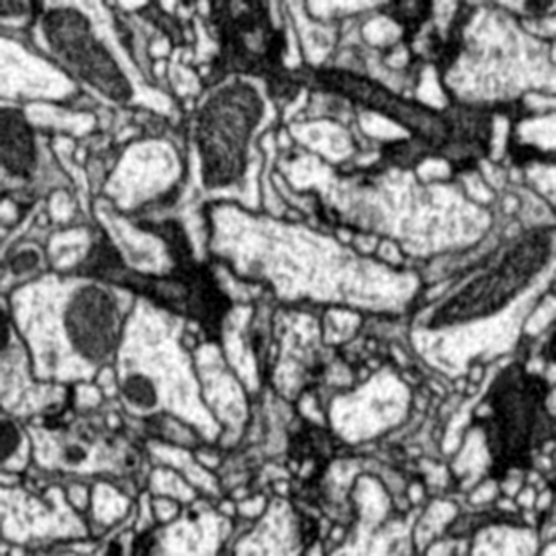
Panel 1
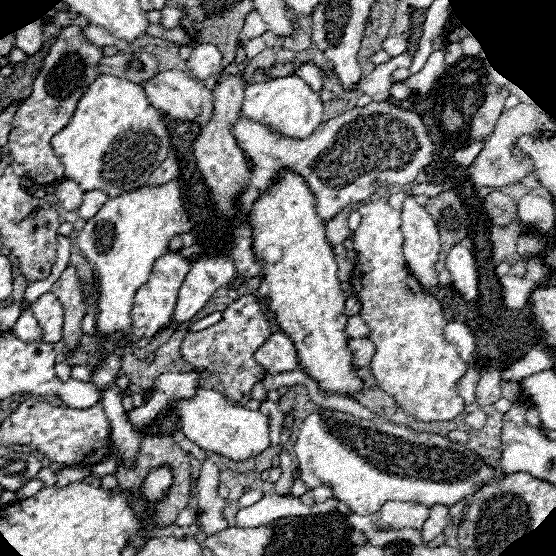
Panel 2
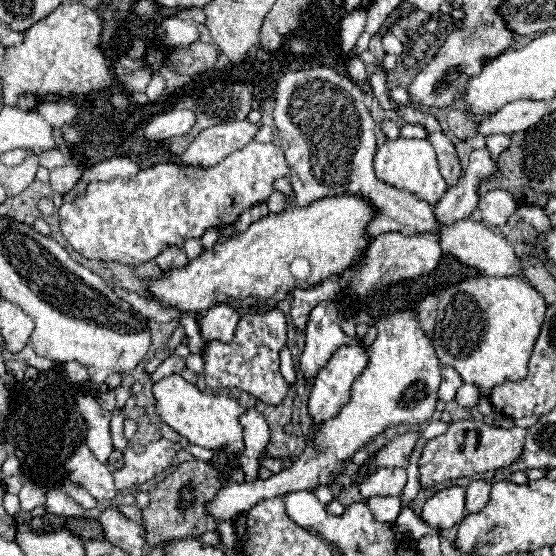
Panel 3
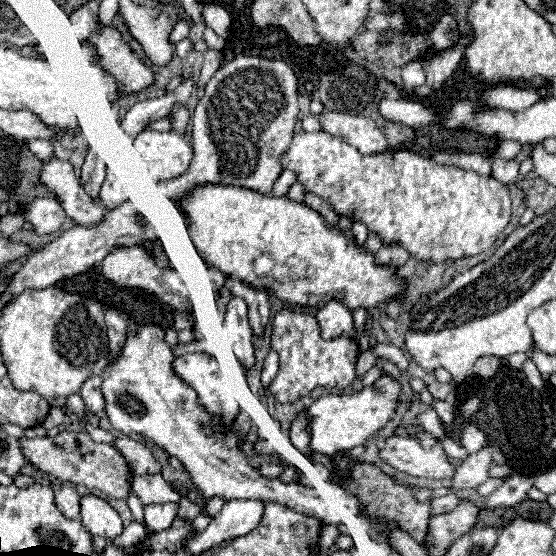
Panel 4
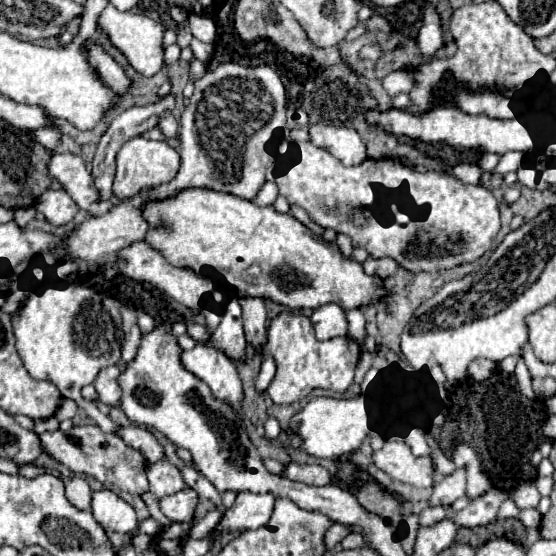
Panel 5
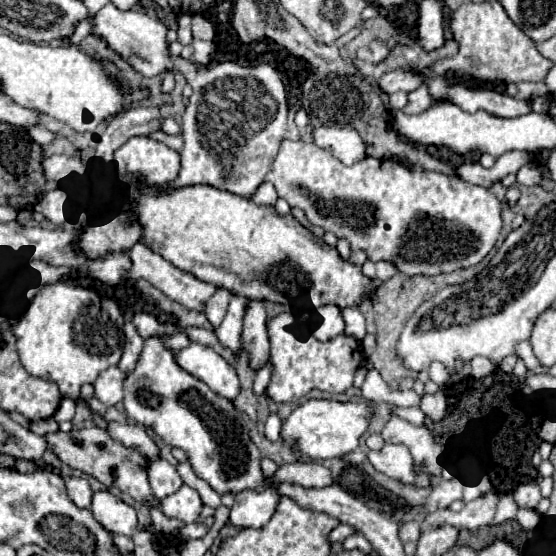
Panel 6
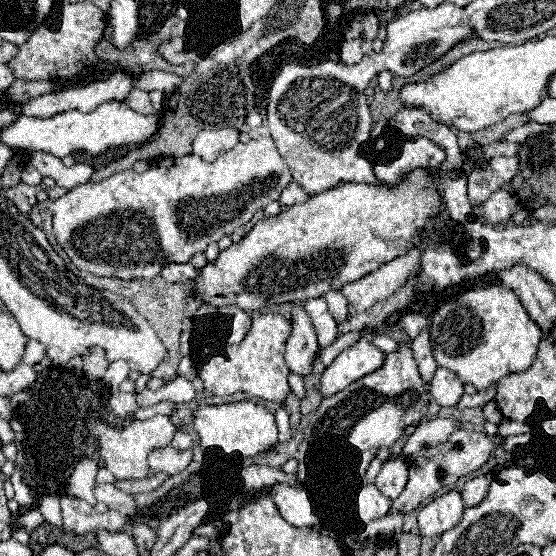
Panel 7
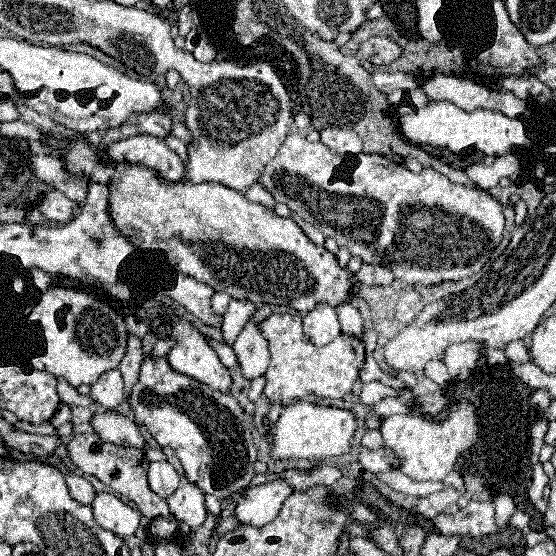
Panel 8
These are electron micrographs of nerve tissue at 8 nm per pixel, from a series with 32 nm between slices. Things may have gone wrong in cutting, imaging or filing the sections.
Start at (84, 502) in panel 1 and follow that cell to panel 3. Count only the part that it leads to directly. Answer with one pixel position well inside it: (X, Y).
(477, 493)

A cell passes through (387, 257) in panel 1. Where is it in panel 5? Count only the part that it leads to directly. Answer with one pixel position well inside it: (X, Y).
(383, 268)

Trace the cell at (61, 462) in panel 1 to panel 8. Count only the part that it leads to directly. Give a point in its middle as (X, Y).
(125, 470)

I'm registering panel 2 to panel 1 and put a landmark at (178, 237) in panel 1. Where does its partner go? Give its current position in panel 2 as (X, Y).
(251, 173)

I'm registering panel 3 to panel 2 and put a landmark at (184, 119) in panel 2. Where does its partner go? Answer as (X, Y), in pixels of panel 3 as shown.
(460, 258)

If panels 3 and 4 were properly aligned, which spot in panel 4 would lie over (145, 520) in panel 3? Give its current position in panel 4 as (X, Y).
(424, 511)

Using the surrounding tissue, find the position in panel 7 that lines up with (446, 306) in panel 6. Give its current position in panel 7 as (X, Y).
(109, 306)

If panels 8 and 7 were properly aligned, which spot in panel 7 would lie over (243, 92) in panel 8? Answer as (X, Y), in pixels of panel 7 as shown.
(312, 92)

